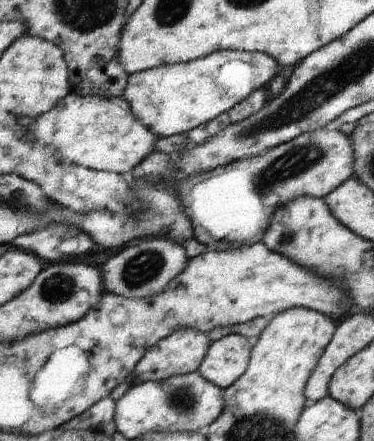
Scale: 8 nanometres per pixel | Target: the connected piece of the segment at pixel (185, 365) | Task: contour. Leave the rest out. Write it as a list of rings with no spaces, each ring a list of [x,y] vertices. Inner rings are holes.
[[[192,328],[174,330],[164,340],[159,340],[158,344],[150,348],[140,359],[140,362],[133,370],[133,382],[136,384],[141,382],[160,382],[176,375],[198,371],[210,345],[208,335],[202,334],[200,331],[192,330]]]

